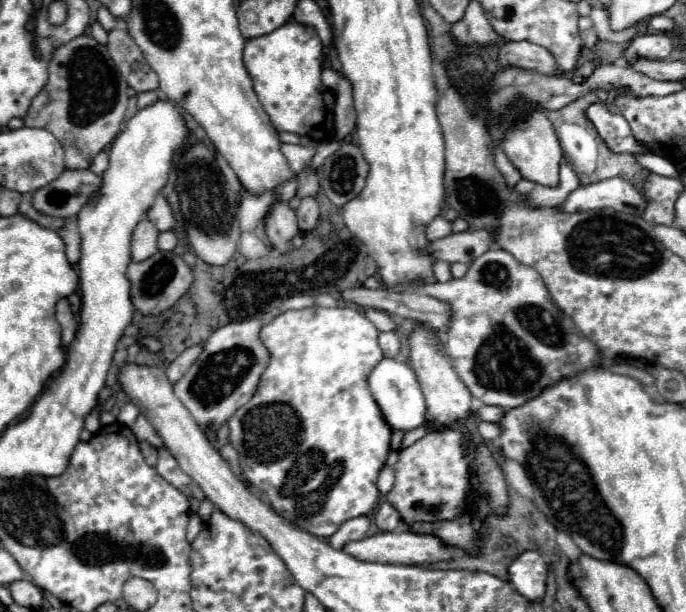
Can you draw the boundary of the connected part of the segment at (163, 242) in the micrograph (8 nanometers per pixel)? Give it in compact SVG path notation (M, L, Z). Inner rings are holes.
M162 232L160 236L158 236L158 248L160 250L164 250L164 252L170 252L170 250L174 250L174 246L176 246L176 236L174 236L174 232Z

